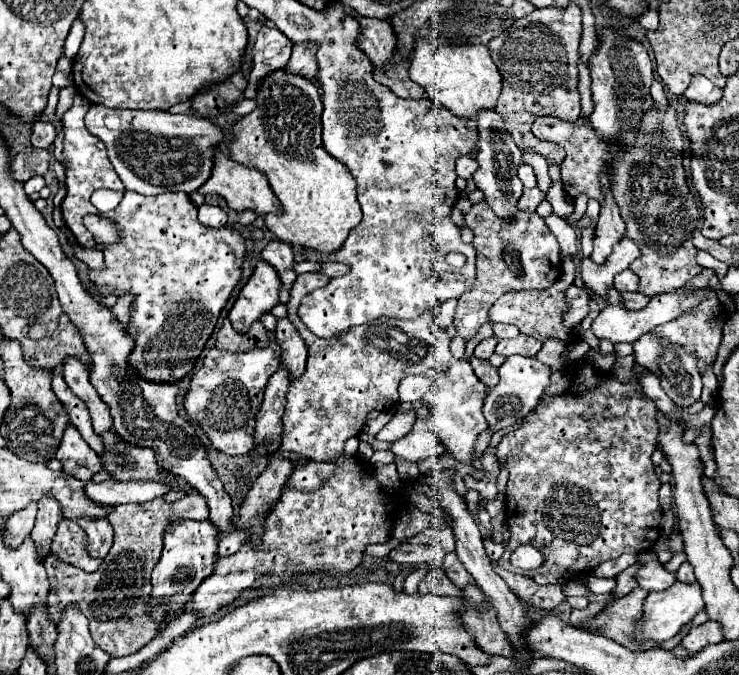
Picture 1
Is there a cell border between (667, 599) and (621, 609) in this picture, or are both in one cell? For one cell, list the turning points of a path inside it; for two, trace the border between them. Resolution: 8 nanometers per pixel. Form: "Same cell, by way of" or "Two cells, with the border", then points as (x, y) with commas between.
Two cells, with the border (649, 593), (649, 596), (645, 599), (643, 617), (636, 622), (634, 638), (638, 643), (651, 640), (658, 645)

